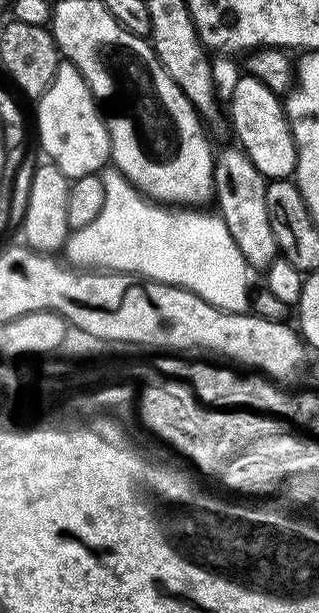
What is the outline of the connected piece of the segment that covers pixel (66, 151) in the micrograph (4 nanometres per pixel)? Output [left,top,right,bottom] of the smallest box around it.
[38,63,111,179]

